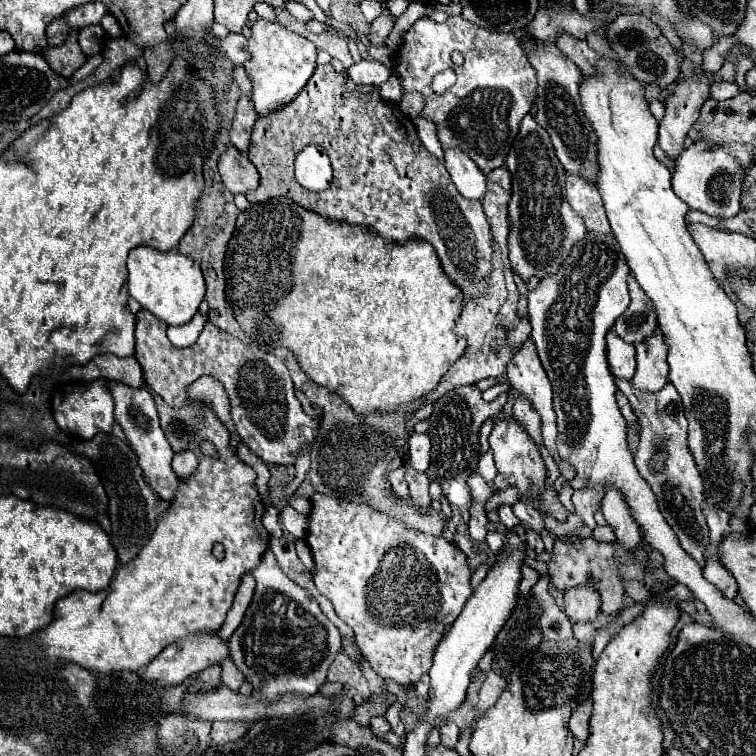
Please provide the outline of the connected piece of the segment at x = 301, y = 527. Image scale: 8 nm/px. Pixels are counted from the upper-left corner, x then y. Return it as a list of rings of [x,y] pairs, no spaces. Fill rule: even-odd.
[[[284,507],[280,511],[280,519],[286,531],[290,531],[296,539],[304,539],[306,537],[306,529],[308,529],[308,517],[300,515],[298,511],[294,511],[292,507]]]

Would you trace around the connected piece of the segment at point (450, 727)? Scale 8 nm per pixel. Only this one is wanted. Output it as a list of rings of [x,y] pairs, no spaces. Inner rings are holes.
[[[444,721],[444,723],[440,725],[440,739],[442,739],[442,745],[444,745],[444,747],[450,747],[450,749],[452,749],[452,747],[456,745],[458,737],[460,737],[460,731],[458,731],[456,723]]]

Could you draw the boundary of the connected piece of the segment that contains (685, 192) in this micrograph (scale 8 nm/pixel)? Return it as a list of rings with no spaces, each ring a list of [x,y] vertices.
[[[696,141],[676,159],[676,171],[672,173],[674,193],[690,207],[698,209],[718,221],[730,219],[740,211],[744,167],[720,145],[706,147],[706,141]]]

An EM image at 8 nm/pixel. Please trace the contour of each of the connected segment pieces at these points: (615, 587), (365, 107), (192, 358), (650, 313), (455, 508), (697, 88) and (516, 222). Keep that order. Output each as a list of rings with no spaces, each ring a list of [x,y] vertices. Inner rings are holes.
[[[594,537],[590,539],[582,539],[576,545],[554,545],[554,559],[548,563],[548,575],[554,583],[556,589],[570,589],[570,587],[578,587],[584,585],[586,579],[590,577],[602,597],[602,611],[606,615],[616,615],[618,611],[622,611],[624,603],[624,587],[618,579],[618,567],[616,567],[616,559],[614,559],[614,547],[610,543],[600,543]]]
[[[332,65],[316,67],[310,83],[298,93],[294,103],[288,103],[286,107],[256,119],[248,157],[260,173],[260,185],[254,191],[248,191],[246,197],[250,203],[262,203],[272,197],[290,197],[304,209],[310,209],[326,219],[374,227],[384,239],[394,243],[422,237],[434,243],[446,275],[458,283],[458,287],[464,291],[464,301],[468,301],[472,291],[478,291],[490,273],[490,225],[482,211],[482,203],[468,201],[458,195],[458,189],[454,187],[444,167],[444,159],[428,153],[416,133],[412,119],[394,107],[398,105],[382,99],[378,85],[358,85],[350,79],[348,71],[338,73]],[[310,143],[320,145],[326,151],[334,171],[330,187],[320,193],[302,189],[294,179],[294,157]]]
[[[140,309],[136,313],[136,359],[150,389],[172,407],[192,403],[186,387],[198,377],[212,375],[222,381],[232,401],[232,419],[242,443],[270,465],[294,465],[298,455],[318,437],[320,423],[306,415],[296,399],[284,359],[226,335],[226,331],[220,331],[210,321],[192,347],[180,349],[166,337],[166,323],[150,315],[150,311]]]
[[[634,277],[628,279],[628,289],[630,289],[630,297],[632,303],[630,307],[618,317],[618,321],[614,323],[614,331],[626,341],[626,343],[638,343],[648,339],[658,321],[654,315],[654,305],[650,303],[650,299],[646,299],[642,287],[638,287],[638,281]]]
[[[464,385],[442,399],[434,403],[434,411],[430,417],[430,437],[432,437],[432,461],[428,467],[428,479],[436,481],[446,499],[450,501],[452,507],[452,527],[456,525],[466,525],[468,521],[468,507],[470,507],[470,491],[466,485],[466,479],[476,471],[476,463],[480,457],[480,443],[478,443],[478,431],[482,423],[490,417],[496,417],[508,395],[498,395],[494,401],[484,401],[482,391],[476,385]]]
[[[692,73],[686,81],[680,81],[666,101],[666,113],[660,121],[658,145],[676,159],[682,151],[682,141],[688,129],[698,119],[702,103],[710,97],[710,85],[714,83],[712,73]]]
[[[532,115],[522,119],[520,133],[508,153],[506,169],[512,173],[512,199],[508,215],[512,231],[508,235],[510,263],[522,279],[536,275],[544,279],[554,273],[568,257],[572,245],[586,235],[582,217],[570,207],[564,189],[564,167],[560,165],[550,135],[536,123]]]

